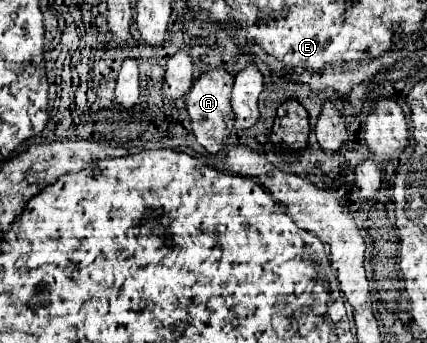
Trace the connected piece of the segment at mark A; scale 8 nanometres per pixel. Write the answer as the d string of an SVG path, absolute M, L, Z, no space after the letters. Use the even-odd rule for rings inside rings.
M211 69L193 81L189 93L185 95L185 111L189 115L191 129L197 137L197 143L203 145L207 153L217 153L219 149L223 149L225 139L233 131L235 117L229 103L231 89L233 89L233 75L225 69Z

